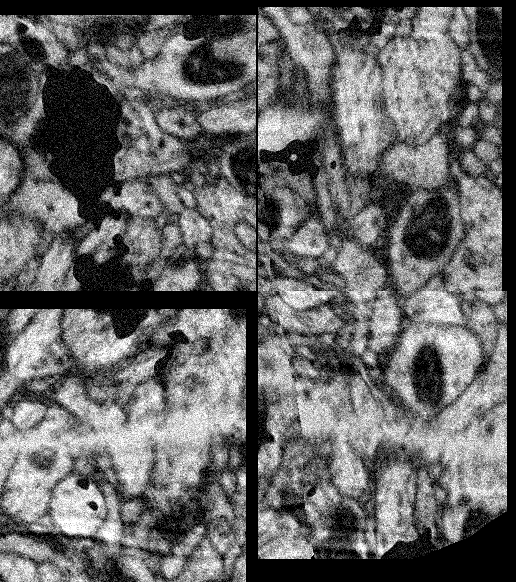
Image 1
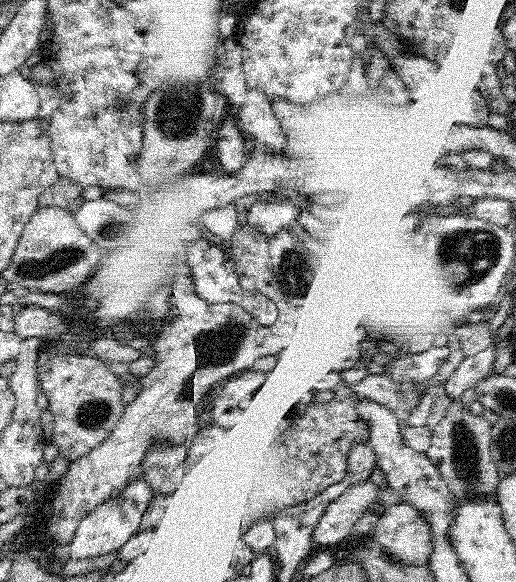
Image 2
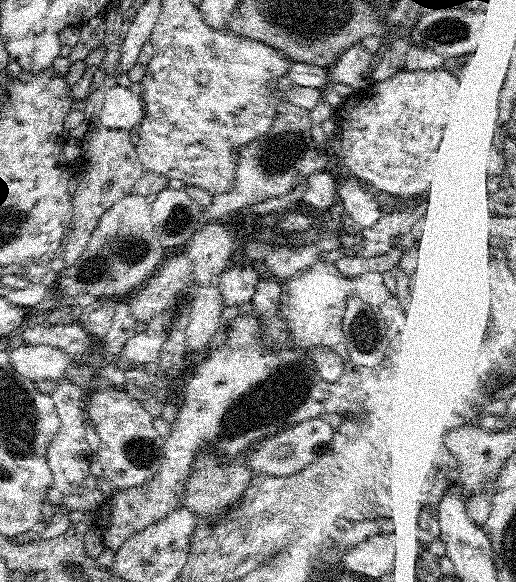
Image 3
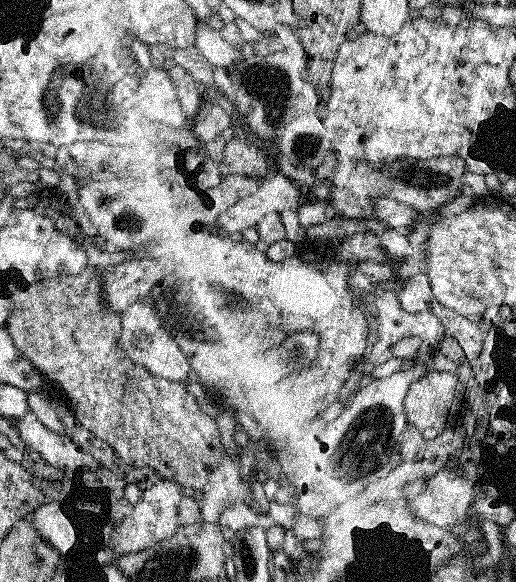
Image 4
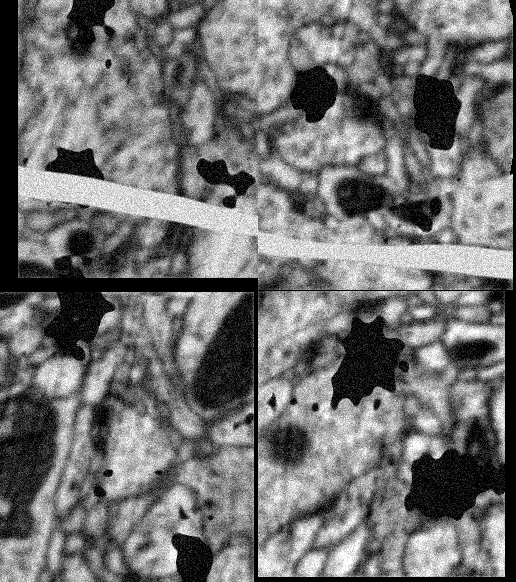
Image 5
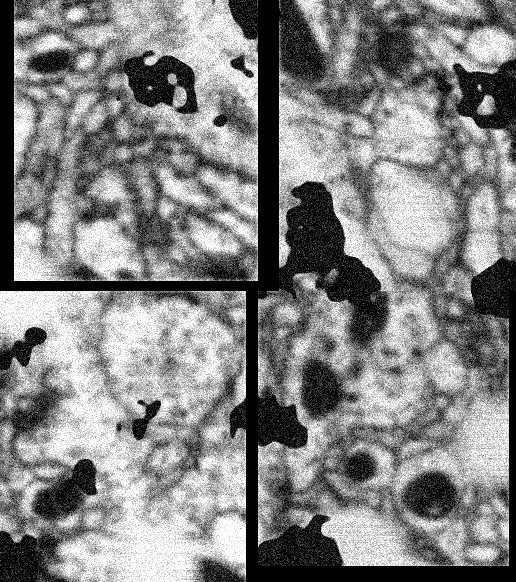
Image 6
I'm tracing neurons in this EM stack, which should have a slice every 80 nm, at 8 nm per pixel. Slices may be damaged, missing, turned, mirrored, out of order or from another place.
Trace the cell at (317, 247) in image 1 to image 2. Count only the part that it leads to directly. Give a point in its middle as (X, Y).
(267, 218)

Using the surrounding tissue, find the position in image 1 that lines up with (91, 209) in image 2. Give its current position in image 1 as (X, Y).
(453, 305)

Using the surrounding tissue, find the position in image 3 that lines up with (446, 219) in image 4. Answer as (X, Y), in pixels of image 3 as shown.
(343, 152)

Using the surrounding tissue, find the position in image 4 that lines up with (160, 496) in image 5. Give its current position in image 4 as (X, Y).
(74, 235)

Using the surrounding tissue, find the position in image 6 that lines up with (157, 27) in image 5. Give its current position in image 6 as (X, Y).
(289, 303)

